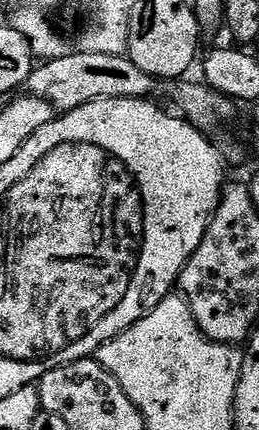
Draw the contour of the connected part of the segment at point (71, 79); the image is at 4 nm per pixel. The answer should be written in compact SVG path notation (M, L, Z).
M69 52L60 58L46 59L36 65L25 83L30 97L51 103L56 111L76 110L90 102L106 98L150 99L157 86L157 79L141 72L133 60L121 54L101 52Z

